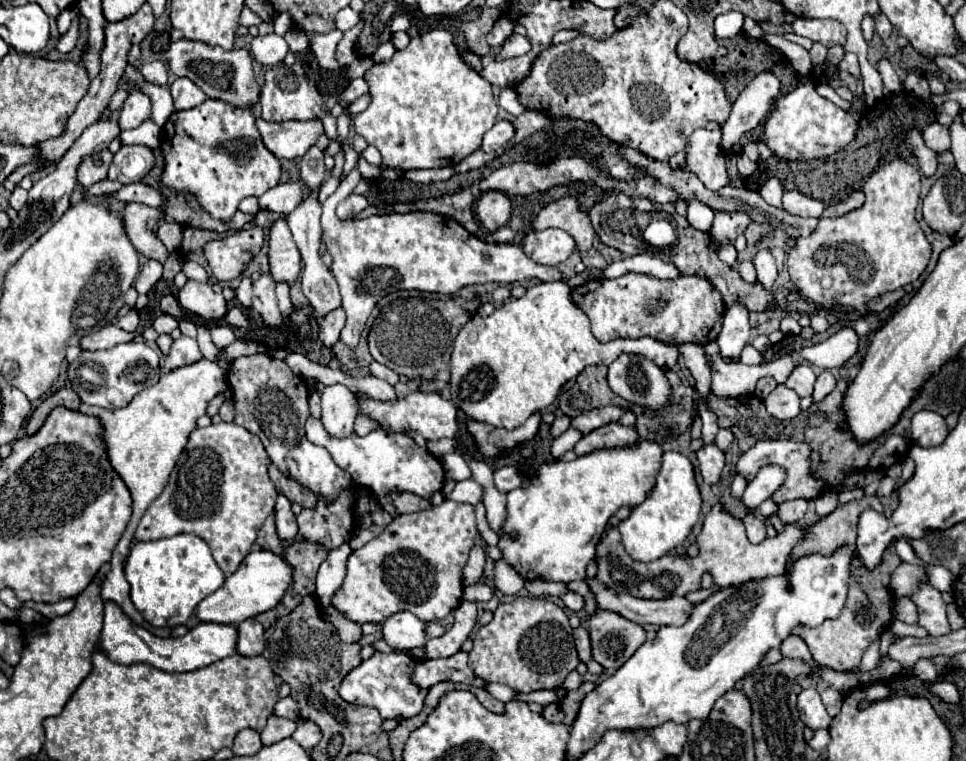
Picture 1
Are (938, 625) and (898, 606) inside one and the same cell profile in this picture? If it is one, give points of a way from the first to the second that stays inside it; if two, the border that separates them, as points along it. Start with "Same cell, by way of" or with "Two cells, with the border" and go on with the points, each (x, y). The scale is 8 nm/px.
Two cells, with the border (911, 596), (911, 599), (915, 602), (915, 605), (917, 606), (919, 612), (918, 623)

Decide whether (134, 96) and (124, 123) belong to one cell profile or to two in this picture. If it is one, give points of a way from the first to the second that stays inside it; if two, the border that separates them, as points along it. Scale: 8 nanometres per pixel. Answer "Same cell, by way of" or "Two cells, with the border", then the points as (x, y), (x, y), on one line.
Same cell, by way of (133, 112)

